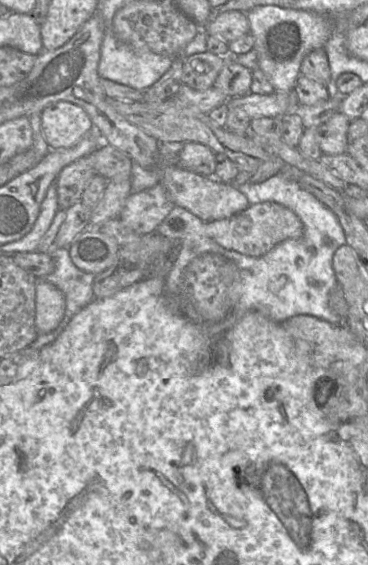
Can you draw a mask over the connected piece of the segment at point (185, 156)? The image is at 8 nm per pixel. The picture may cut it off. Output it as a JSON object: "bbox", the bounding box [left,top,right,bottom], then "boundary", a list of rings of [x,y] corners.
{"bbox":[177,142,216,177],"boundary":[[[186,142],[178,146],[177,164],[183,169],[207,177],[215,171],[216,154],[203,144]]]}

